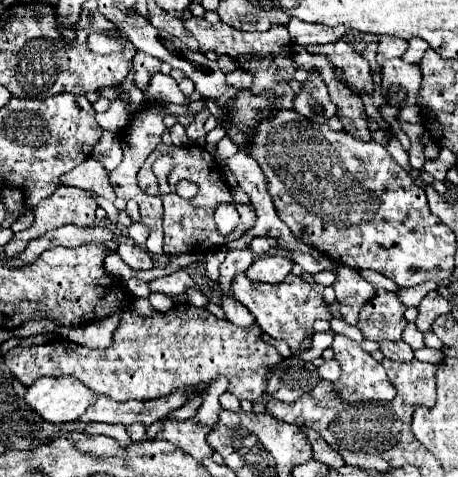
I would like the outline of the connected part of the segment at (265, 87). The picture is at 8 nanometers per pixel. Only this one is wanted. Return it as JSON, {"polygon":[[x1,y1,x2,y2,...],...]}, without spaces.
{"polygon":[[191,18,185,22,185,28,195,36,195,40,199,42,199,50,203,54,209,50,213,50,215,54,227,54,239,64,239,68,249,72,253,76,253,84,249,90,255,96,273,90,279,82,293,80,295,60,291,56,292,42,288,29,283,24,273,24,265,32,243,32,243,30,237,30,229,24,225,24,225,22,211,24,205,18]]}

